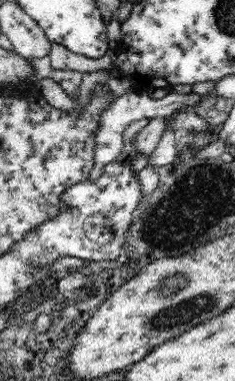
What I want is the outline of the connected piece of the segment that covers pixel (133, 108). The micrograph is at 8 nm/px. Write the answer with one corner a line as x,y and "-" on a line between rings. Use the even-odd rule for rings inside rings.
174,91
168,93
160,99
148,97
148,95
140,95
140,93
127,93
118,96
110,103
109,107
99,116
98,129
94,135
94,165
92,169
91,179
100,177
104,166
108,166
114,161
124,149
124,131
126,128
141,119
147,118
162,118
166,119
172,116
175,112
179,112
188,103
196,103
198,99
202,99
202,95
195,92
182,94

